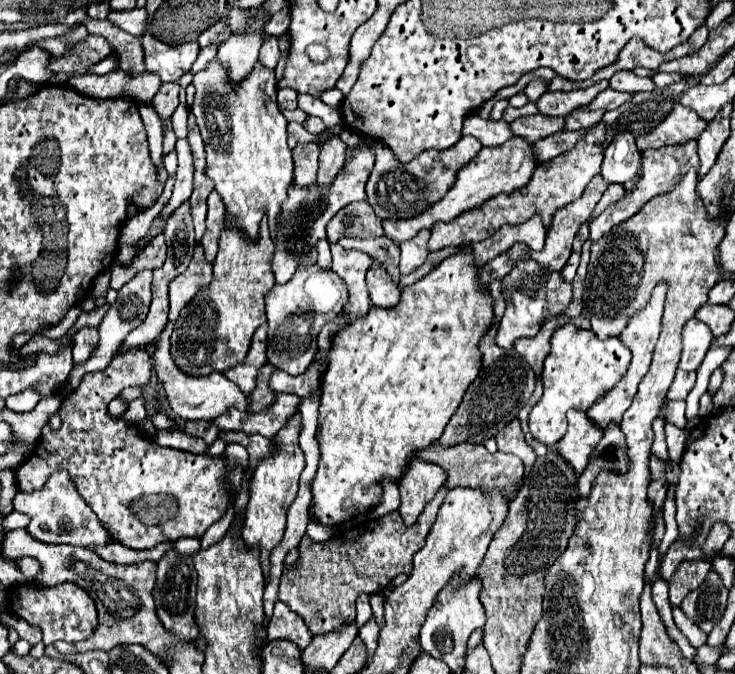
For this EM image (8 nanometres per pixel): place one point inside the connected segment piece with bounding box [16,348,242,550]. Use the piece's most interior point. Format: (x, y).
(144, 494)

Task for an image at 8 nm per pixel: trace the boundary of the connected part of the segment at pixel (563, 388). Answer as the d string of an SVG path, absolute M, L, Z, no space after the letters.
M564 324L562 328L558 328L552 334L550 346L552 350L544 360L544 372L542 372L544 396L532 408L528 420L532 436L546 446L554 446L560 440L560 436L564 436L568 426L566 412L570 408L584 412L592 408L600 398L606 396L608 390L612 390L620 382L620 378L628 368L628 360L632 358L628 348L620 344L618 336L598 340L592 330L580 330L574 324Z

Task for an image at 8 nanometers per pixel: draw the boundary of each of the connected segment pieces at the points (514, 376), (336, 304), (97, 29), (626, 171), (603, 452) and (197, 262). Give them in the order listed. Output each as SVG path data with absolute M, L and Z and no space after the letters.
M490 328L480 340L482 370L466 390L462 404L458 406L456 414L452 416L440 438L440 444L444 448L456 446L460 442L484 444L488 438L494 438L500 430L504 430L512 420L518 418L520 408L528 404L534 392L536 386L534 370L528 366L528 362L522 356L512 356L508 350L498 348L494 336L496 336L496 328Z
M318 266L302 268L288 284L274 286L266 296L268 316L268 364L290 376L304 374L314 362L316 336L320 328L332 322L348 300L348 290L336 272L320 270Z
M76 8L70 10L67 16L59 20L57 23L73 25L81 23L86 26L90 34L98 34L104 36L110 44L112 50L116 50L120 54L120 66L122 70L131 70L132 77L140 75L144 70L144 51L139 38L134 38L132 34L124 32L122 28L116 28L110 20L94 20L87 15L87 8Z
M618 132L614 140L604 150L604 162L602 162L602 178L610 184L624 184L624 180L630 180L636 176L640 166L642 154L636 148L636 140L630 132Z
M618 426L608 428L608 432L604 432L602 440L596 444L586 470L580 474L580 478L576 482L578 492L582 496L586 496L590 492L590 486L592 486L592 482L598 476L600 470L626 472L626 468L628 468L626 438L624 438L624 434L622 434L622 430Z
M198 242L186 272L182 272L170 282L170 316L168 316L170 322L178 318L178 312L192 300L192 296L200 288L206 288L210 280L212 280L212 266L210 262L206 262L204 248Z

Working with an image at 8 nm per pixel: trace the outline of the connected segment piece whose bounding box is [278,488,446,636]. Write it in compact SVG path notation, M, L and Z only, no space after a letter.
M442 488L434 500L424 508L414 526L406 526L398 512L386 514L378 520L368 520L348 530L340 538L332 538L318 544L304 536L300 542L300 560L292 570L282 572L278 600L282 600L290 610L298 612L312 636L328 634L342 624L354 622L356 600L364 594L376 594L378 588L384 590L396 574L408 574L412 570L412 556L424 546L424 538L434 524L434 514L438 512L446 488Z

